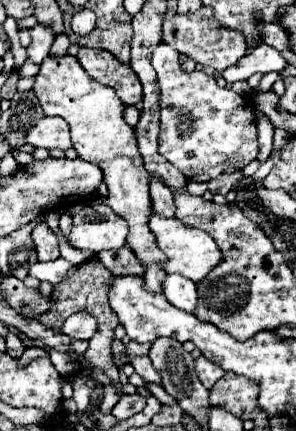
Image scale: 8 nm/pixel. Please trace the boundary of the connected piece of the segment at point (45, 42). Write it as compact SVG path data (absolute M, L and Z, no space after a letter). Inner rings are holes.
M37 23L35 27L31 27L29 33L31 33L31 45L27 47L27 53L29 53L29 59L39 65L49 55L55 33L51 31L51 27L47 27L43 23Z

